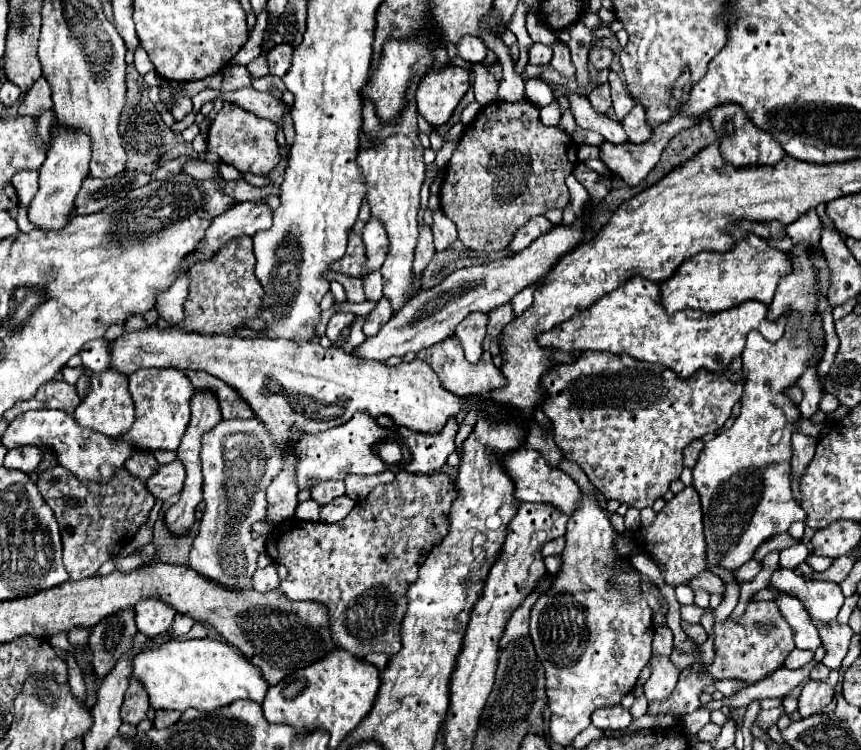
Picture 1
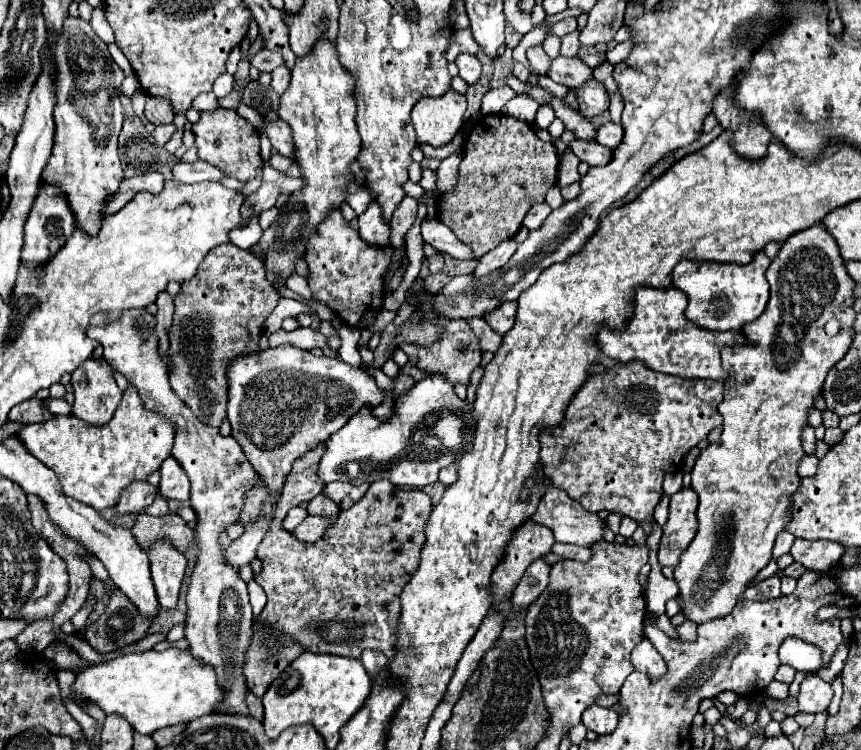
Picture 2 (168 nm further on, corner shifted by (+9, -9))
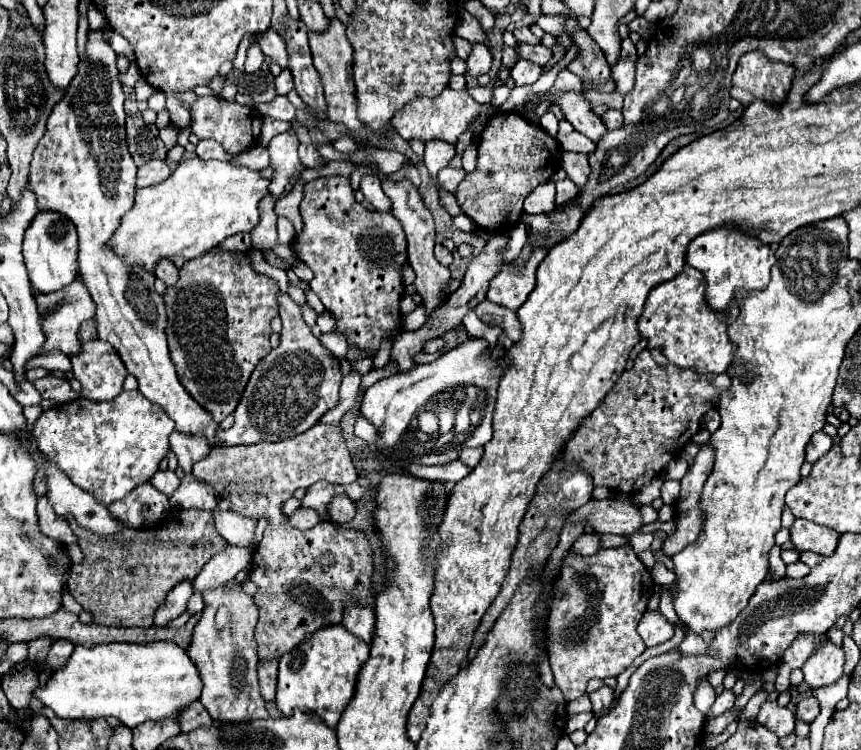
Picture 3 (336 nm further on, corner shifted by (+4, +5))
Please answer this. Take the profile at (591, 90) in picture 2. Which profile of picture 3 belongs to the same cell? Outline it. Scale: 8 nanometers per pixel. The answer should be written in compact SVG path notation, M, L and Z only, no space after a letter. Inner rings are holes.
M586 30L576 32L572 42L580 48L580 54L568 64L568 70L580 76L584 82L592 82L594 86L606 84L610 80L610 64L606 62L600 46L596 46Z

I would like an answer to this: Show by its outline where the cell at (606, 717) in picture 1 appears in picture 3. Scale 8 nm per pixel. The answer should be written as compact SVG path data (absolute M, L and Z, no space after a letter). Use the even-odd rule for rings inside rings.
M602 686L602 688L598 688L596 692L590 694L590 702L592 702L592 712L598 714L598 712L602 712L602 710L606 710L606 708L612 706L612 702L614 702L614 690L608 688L608 686Z

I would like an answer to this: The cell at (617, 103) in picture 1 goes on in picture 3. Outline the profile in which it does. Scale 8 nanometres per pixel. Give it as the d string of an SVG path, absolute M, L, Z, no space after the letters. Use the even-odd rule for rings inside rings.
M630 38L622 40L622 50L618 62L612 66L612 78L618 94L628 94L634 86L634 64L636 64L636 48Z

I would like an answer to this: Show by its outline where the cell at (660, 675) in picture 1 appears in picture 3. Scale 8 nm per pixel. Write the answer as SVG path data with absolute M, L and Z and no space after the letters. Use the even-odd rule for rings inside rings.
M646 610L646 614L642 616L638 624L638 634L642 636L644 644L652 648L652 646L668 642L674 636L674 626L660 612Z

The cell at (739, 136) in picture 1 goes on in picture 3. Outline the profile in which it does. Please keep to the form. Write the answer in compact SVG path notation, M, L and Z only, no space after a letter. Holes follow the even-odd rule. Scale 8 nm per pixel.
M748 52L738 62L730 96L736 98L742 106L752 104L754 100L780 106L786 100L794 72L796 68L790 64L772 62L762 54Z

